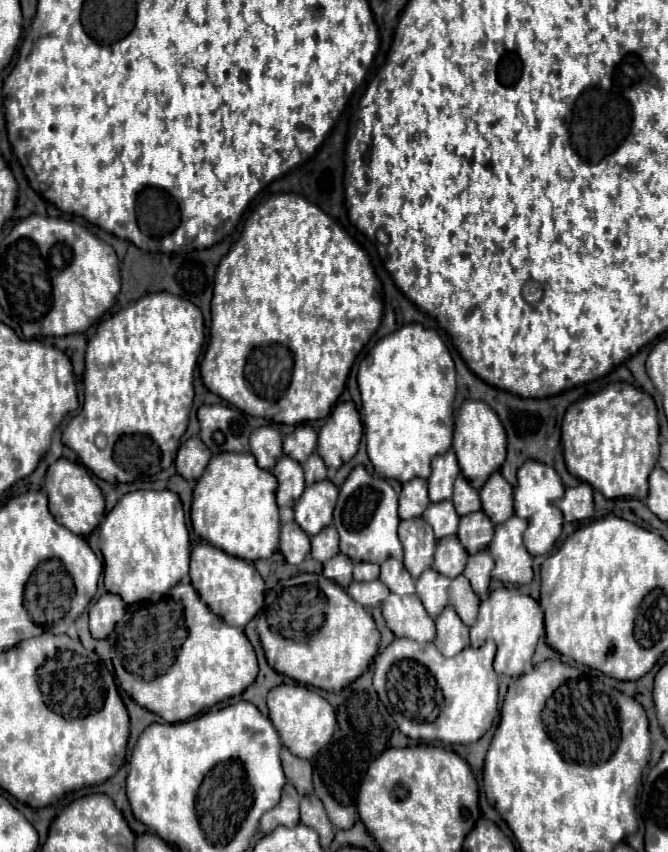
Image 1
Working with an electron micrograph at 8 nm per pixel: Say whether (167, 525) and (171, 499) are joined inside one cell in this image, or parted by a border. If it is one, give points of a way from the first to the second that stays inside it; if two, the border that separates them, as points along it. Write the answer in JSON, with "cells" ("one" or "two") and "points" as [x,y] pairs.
{"cells":"one","points":[[170,512]]}

